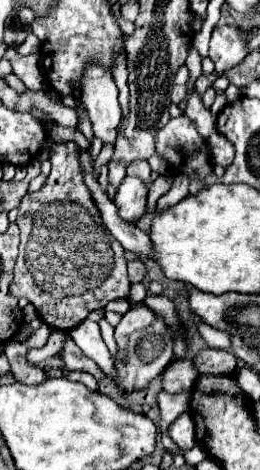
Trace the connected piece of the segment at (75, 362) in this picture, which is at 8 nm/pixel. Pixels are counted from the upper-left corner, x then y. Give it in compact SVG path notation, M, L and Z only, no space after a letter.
M70 335L66 337L66 343L62 347L62 361L64 361L68 371L84 371L84 373L94 375L98 381L102 381L106 377L102 373L102 369L78 349L78 345L70 339Z

